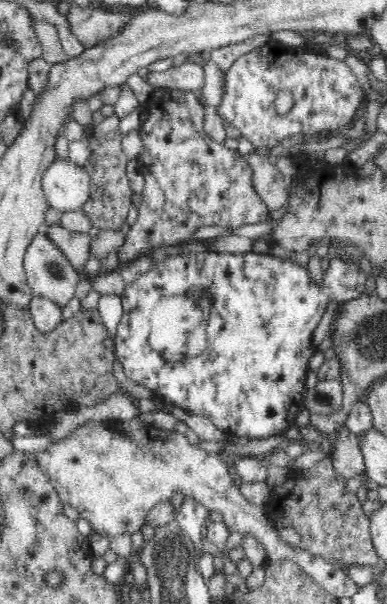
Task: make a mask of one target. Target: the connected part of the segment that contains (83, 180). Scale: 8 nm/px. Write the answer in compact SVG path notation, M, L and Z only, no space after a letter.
M57 158L44 171L42 184L48 207L62 212L81 210L89 199L89 174L70 158Z

